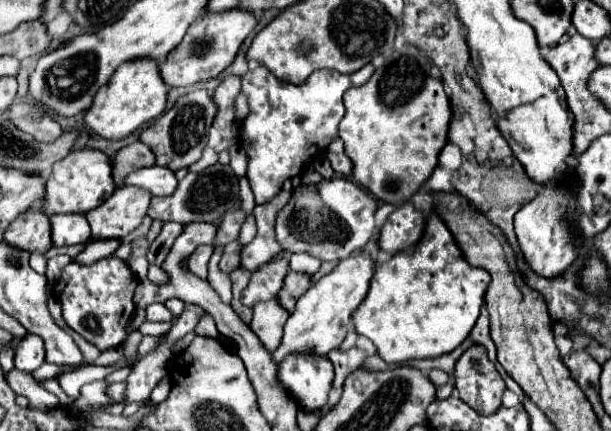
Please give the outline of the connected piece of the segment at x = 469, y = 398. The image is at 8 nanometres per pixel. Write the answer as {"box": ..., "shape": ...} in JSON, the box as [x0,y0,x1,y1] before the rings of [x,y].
{"box":[453,346,505,414],"shape":[[[471,346],[457,360],[453,372],[457,394],[463,402],[473,406],[481,414],[493,414],[501,406],[501,394],[505,382],[489,362],[483,346]]]}

